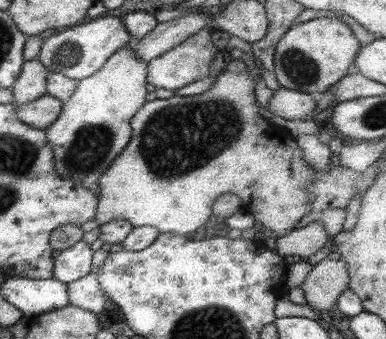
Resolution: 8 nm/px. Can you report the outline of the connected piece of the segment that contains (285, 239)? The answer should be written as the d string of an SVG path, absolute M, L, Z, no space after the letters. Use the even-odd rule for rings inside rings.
M316 221L288 232L276 239L276 254L285 256L310 256L318 252L326 244L328 236L323 225Z

